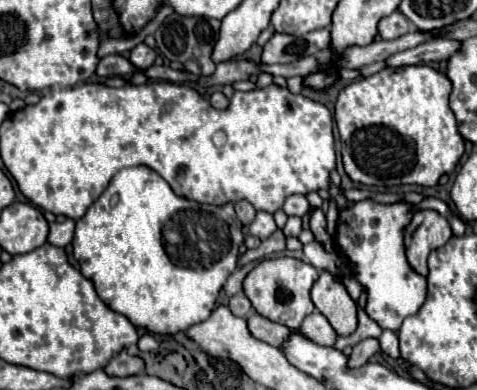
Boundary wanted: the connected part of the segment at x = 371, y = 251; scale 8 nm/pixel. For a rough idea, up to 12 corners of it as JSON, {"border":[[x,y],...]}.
{"border":[[355,202],[337,248],[357,264],[365,312],[381,328],[425,302],[405,260],[411,206]]}

